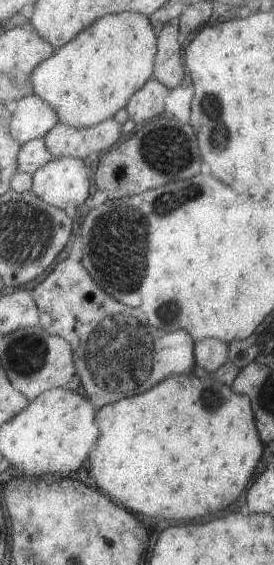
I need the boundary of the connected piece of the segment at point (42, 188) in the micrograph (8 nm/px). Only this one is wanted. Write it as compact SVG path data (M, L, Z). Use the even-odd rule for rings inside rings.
M53 158L34 175L34 192L39 195L39 199L73 215L75 209L89 197L89 177L83 161L79 158Z

